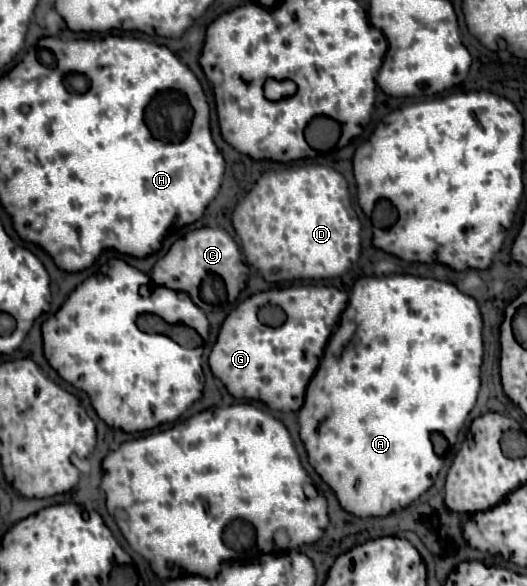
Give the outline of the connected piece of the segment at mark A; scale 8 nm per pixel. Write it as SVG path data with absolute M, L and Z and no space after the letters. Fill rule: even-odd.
M409 274L389 275L381 279L363 277L355 283L349 303L345 311L341 313L341 327L337 327L337 331L333 333L333 339L329 339L325 347L325 355L321 357L321 363L307 387L305 403L299 411L299 437L305 445L307 459L311 467L317 471L317 475L333 489L339 505L347 513L353 513L357 517L385 517L407 507L433 485L433 479L437 477L444 460L433 453L429 435L431 433L445 435L451 447L454 447L458 441L459 429L465 423L469 411L473 409L477 393L479 393L479 371L481 371L481 361L483 361L481 327L483 327L481 313L475 299L469 295L463 295L453 283L435 281L427 277L413 277ZM353 335L359 337L357 341L361 341L361 345L355 345L355 339L351 339Z

